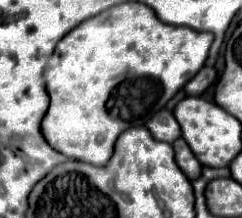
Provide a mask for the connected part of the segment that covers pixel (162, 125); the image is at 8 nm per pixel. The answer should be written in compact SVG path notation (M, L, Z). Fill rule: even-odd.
M163 108L161 112L157 112L151 120L147 120L145 126L151 130L153 138L163 140L163 142L169 142L169 144L175 142L175 140L181 136L179 124L177 124L173 112L167 110L167 108Z

